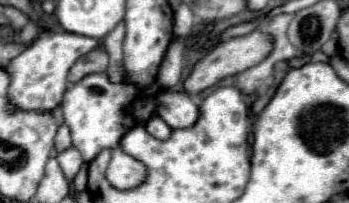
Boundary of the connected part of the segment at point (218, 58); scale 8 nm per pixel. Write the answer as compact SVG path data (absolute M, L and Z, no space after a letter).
M256 30L254 34L248 34L248 36L242 36L242 38L232 38L232 40L226 40L222 44L218 44L216 48L212 48L202 60L198 60L190 72L190 76L184 80L184 90L192 96L198 96L200 90L206 90L214 84L218 84L220 80L224 80L226 76L234 76L234 74L240 74L252 66L256 66L268 52L272 50L272 40L262 34L260 30Z

